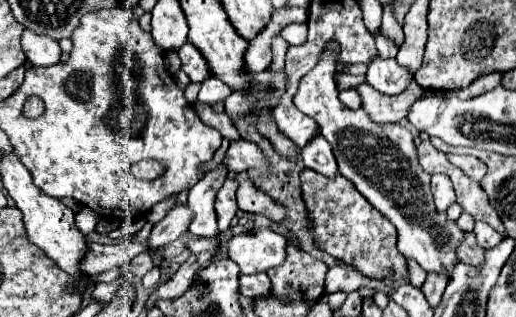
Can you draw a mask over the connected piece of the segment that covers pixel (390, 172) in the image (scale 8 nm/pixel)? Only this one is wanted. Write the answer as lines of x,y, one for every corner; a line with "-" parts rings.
329,42
327,50
323,50
323,54
319,56
317,66
313,70
309,70
305,74
305,78
301,80
299,92
293,96
295,106
319,124
321,134
329,140
329,144
333,148
333,154
335,154
337,164
339,164
339,172
347,180
351,180
355,184
355,188
369,200
369,204
373,208
377,208
383,216
387,216
389,222
397,228
399,252
405,258
417,260
421,264
421,268
427,272
441,272
443,268
447,268
451,274
453,266
459,262
455,248
463,240
463,230
457,228
455,222
447,222
445,214
439,214
435,210
433,198
431,198
431,176
417,162
411,132
399,124
375,124
369,120
369,116
361,108
349,110
343,102
339,102
339,90
337,90
335,80
333,80
333,76
337,72
337,58
339,58
339,44

